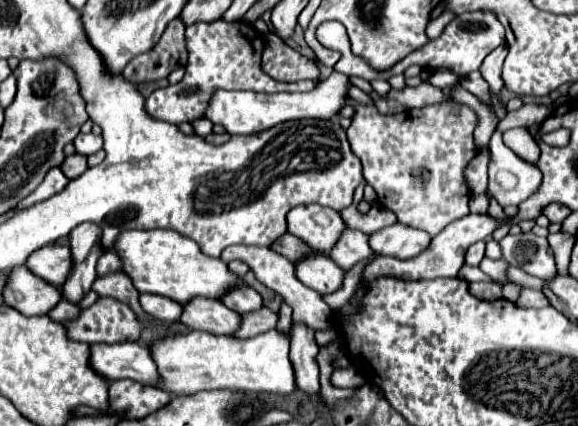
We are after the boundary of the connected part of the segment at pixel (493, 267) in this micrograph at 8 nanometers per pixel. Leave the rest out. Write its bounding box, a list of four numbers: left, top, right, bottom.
[480,257,510,283]

